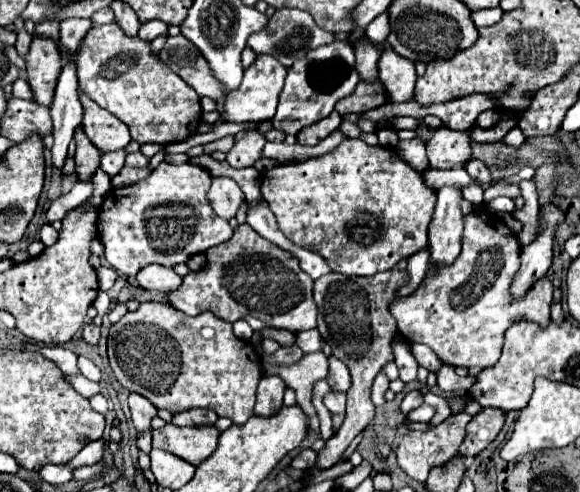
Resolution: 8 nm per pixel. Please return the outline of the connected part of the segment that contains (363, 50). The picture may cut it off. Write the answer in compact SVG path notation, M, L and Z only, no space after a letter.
M354 43L356 53L356 71L360 73L360 81L376 81L376 63L380 51L366 43Z

